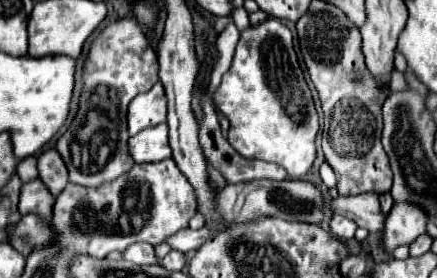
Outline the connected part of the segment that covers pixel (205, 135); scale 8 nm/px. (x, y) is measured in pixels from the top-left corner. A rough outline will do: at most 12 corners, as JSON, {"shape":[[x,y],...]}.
{"shape":[[201,95],[199,141],[227,183],[283,181],[275,163],[245,159],[221,135],[213,103]]}

